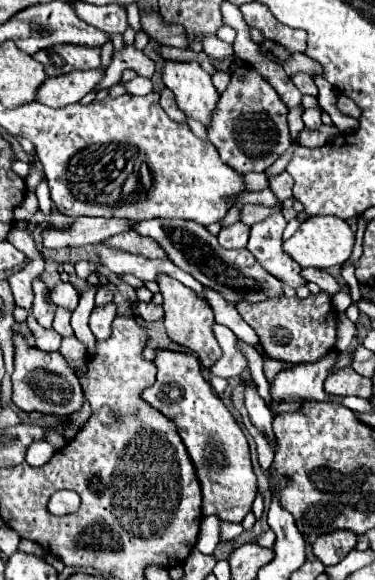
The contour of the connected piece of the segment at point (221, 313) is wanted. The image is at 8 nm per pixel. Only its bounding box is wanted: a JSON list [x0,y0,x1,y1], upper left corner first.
[204,289,262,347]

